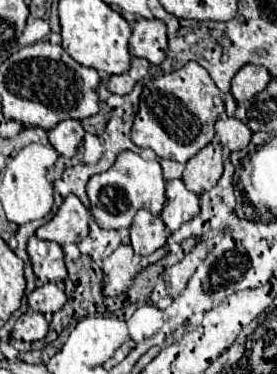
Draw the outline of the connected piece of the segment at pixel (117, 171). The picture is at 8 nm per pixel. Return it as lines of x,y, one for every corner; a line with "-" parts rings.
124,150
118,154
116,164
102,172
96,174
88,180
88,198
90,198
90,212
96,218
100,228
108,228
108,230
120,230
120,228
130,228
132,218
136,214
136,210
146,208
150,210
154,216
160,214
162,206
164,206
164,176
162,176
162,168
156,160
144,160
138,154

